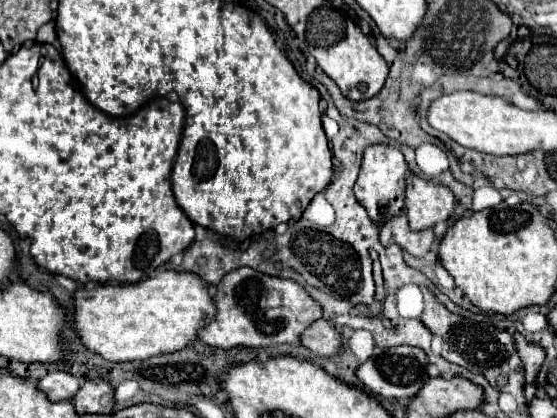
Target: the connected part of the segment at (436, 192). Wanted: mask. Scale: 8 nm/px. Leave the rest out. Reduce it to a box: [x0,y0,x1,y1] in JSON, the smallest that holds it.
[406,175,456,231]

